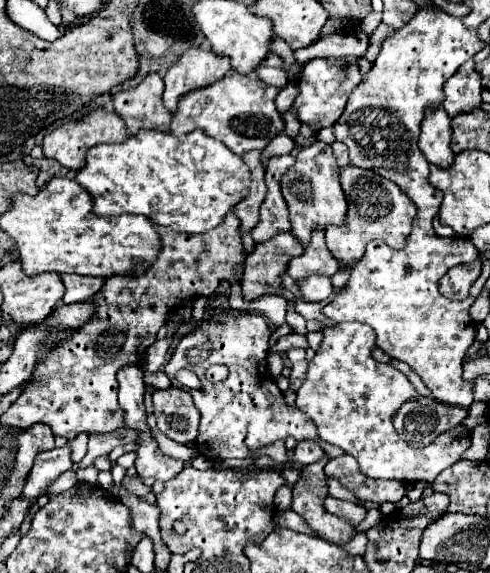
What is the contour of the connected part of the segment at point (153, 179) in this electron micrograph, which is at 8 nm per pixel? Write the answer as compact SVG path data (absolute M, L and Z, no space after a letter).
M140 130L138 136L132 136L122 144L94 146L88 152L86 166L74 174L74 180L92 194L94 212L98 216L112 218L124 212L132 212L150 218L156 226L166 226L176 232L200 234L216 228L224 216L248 196L250 170L242 156L232 154L232 150L202 130L184 134L182 140L158 130Z

